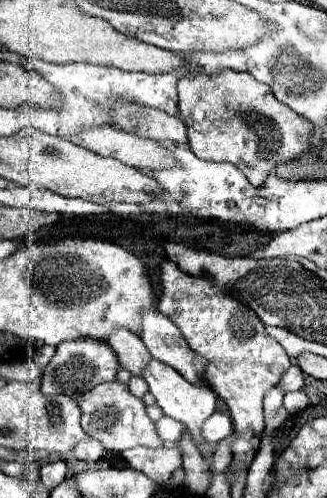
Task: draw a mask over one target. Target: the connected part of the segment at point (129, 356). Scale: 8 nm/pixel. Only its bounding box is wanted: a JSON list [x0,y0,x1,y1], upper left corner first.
[106,327,152,375]

